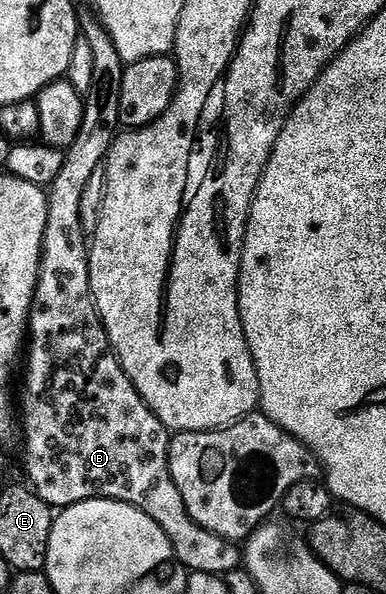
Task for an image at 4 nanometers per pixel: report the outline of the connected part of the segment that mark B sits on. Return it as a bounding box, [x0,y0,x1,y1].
[18,17,241,576]

